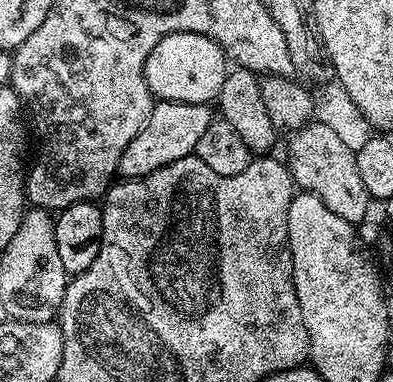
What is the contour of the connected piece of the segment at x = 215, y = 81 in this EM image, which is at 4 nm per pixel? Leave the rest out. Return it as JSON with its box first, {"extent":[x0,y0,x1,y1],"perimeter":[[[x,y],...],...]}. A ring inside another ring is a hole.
{"extent":[144,30,229,104],"perimeter":[[[179,30],[165,35],[144,64],[145,81],[153,96],[163,102],[209,104],[220,95],[229,73],[225,52],[208,33]]]}

